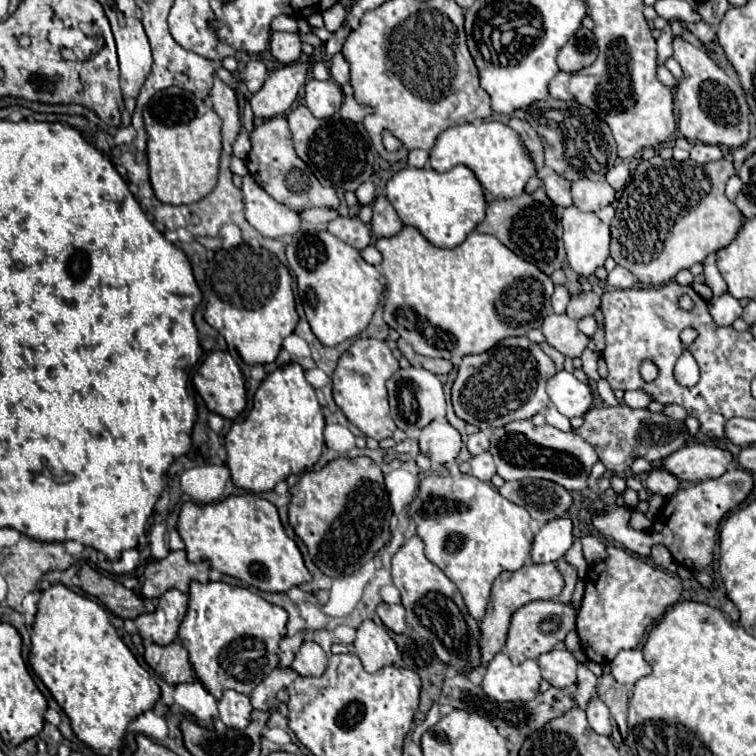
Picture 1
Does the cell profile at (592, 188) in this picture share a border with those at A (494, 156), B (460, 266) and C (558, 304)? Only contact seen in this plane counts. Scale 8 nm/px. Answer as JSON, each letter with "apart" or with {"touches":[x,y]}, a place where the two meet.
{"A":"apart","B":"apart","C":"apart"}

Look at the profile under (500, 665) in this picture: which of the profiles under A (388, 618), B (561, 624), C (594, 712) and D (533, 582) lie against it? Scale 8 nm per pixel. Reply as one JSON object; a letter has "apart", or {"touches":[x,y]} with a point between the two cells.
{"A":"apart","B":{"touches":[517,663]},"C":"apart","D":{"touches":[492,658]}}

